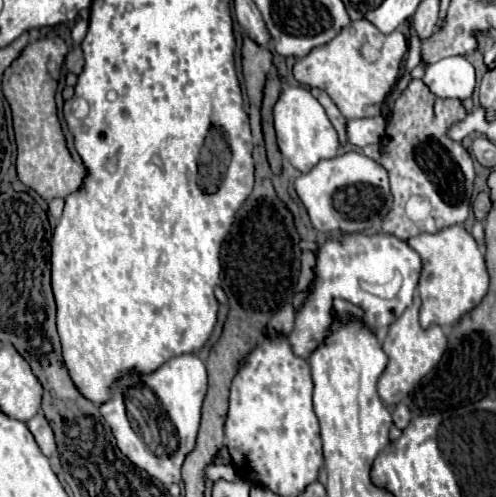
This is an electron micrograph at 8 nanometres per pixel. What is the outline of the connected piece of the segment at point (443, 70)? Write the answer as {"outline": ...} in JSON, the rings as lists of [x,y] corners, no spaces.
{"outline":[[[445,57],[425,69],[423,83],[437,95],[449,99],[467,99],[475,89],[475,69],[465,57]]]}

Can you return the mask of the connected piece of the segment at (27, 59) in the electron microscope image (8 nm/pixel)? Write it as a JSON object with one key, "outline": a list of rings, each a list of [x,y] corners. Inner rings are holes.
{"outline":[[[49,35],[29,43],[21,55],[3,73],[3,95],[13,113],[13,129],[17,143],[17,177],[21,183],[37,191],[45,201],[67,197],[81,187],[85,167],[75,163],[61,133],[55,89],[69,47],[59,36]]]}

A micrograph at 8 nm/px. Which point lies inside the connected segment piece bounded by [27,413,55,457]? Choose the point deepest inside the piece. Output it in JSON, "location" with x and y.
{"location":[39,426]}

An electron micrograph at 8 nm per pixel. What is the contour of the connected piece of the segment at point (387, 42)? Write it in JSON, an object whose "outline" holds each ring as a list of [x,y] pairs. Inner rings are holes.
{"outline":[[[367,19],[353,21],[333,41],[313,49],[309,55],[297,59],[293,75],[301,85],[323,89],[339,107],[345,119],[375,117],[399,79],[401,61],[407,53],[407,39],[403,33],[381,33]]]}

